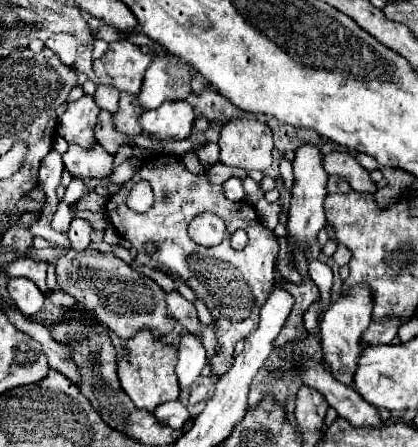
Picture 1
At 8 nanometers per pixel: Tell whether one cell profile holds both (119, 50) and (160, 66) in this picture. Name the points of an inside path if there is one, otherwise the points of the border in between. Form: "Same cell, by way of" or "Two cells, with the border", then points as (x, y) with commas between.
Two cells, with the border (136, 96), (141, 90), (142, 76), (144, 76), (146, 68), (150, 65), (150, 60), (152, 60), (151, 55), (143, 53), (140, 47)

